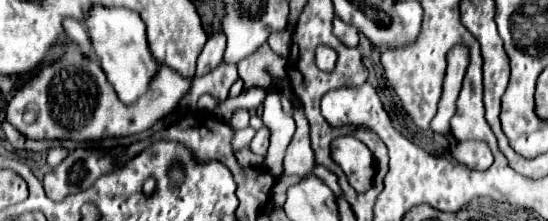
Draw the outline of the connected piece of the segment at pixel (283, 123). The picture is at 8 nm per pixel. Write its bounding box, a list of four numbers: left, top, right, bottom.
[262,91,296,175]

